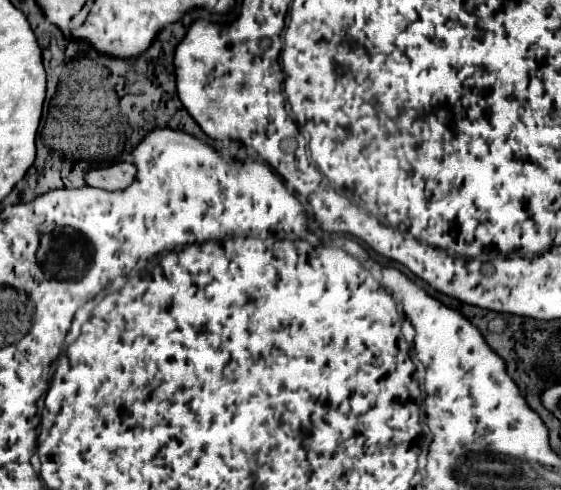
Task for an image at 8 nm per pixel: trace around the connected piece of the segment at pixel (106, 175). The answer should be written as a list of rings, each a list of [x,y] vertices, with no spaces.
[[[129,162],[121,164],[111,164],[103,168],[87,168],[85,170],[85,184],[91,188],[101,188],[101,190],[123,190],[133,182],[135,168]]]

